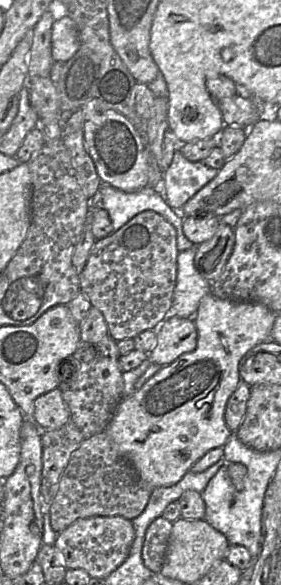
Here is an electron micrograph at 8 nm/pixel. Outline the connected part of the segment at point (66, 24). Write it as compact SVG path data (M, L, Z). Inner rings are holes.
M68 16L57 19L51 28L51 54L54 62L66 62L79 49L80 41L74 22Z

